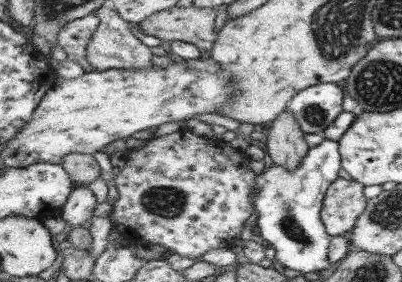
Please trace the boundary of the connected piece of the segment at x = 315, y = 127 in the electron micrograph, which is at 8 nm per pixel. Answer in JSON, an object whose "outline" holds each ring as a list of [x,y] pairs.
{"outline":[[[319,83],[297,93],[287,109],[298,118],[303,131],[322,135],[343,112],[345,92],[338,83]]]}

